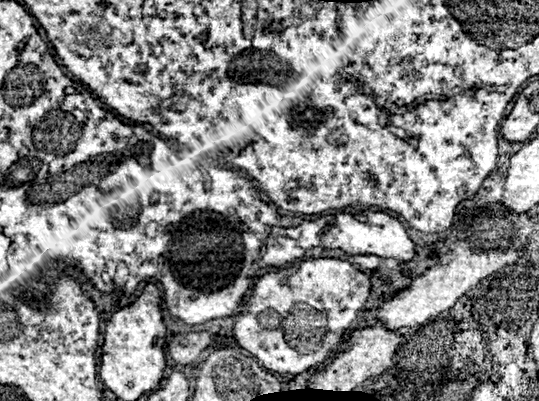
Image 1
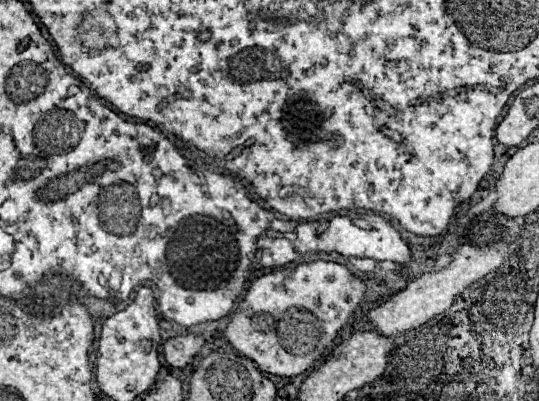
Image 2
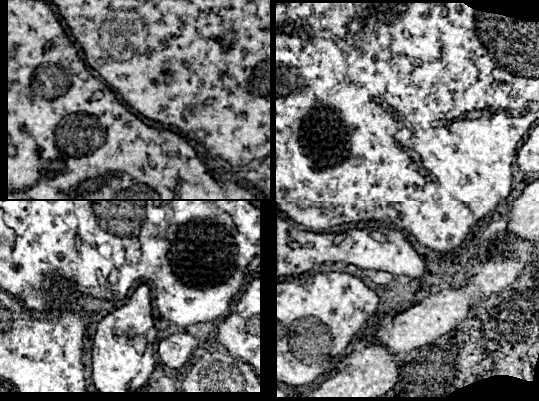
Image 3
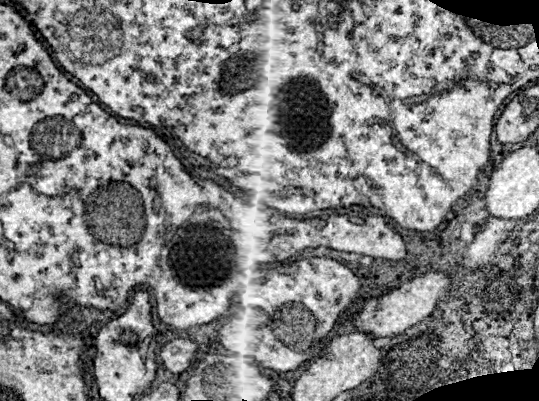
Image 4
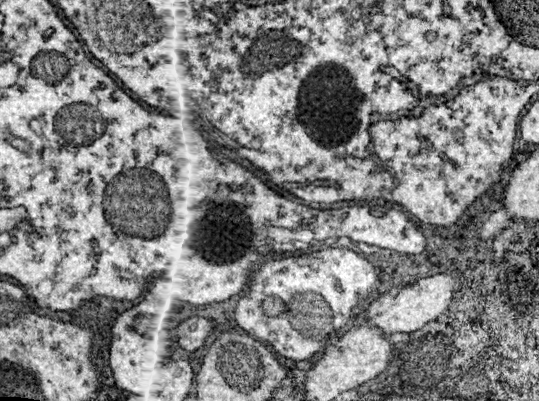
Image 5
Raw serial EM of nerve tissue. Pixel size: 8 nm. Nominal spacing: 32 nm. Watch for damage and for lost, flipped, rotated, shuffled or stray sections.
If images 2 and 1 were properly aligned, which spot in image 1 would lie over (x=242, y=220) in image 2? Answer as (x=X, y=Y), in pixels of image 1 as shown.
(x=246, y=217)

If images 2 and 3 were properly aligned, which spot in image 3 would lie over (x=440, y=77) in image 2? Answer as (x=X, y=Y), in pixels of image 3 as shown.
(x=464, y=100)

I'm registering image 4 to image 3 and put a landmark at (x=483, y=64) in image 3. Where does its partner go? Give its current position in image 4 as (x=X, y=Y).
(x=458, y=36)

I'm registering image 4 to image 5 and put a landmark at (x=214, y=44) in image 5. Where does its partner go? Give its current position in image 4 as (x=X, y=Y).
(x=185, y=66)

